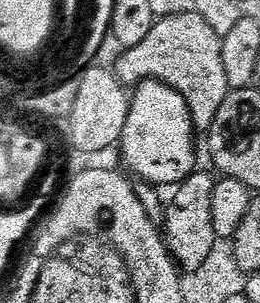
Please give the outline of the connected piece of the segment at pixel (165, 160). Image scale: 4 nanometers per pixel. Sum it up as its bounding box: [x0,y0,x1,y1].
[121,78,196,188]

